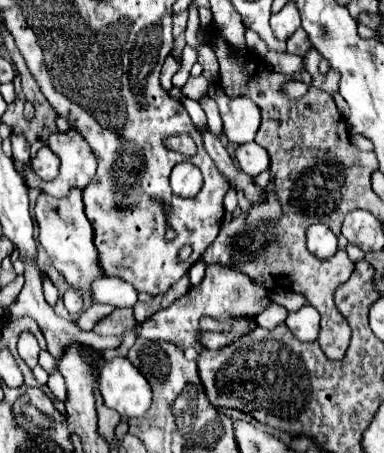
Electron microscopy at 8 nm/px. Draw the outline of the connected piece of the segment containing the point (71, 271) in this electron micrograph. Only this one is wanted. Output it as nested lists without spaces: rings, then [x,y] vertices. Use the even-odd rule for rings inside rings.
[[[75,188],[67,198],[53,198],[47,194],[39,194],[35,204],[35,220],[39,224],[39,242],[47,250],[53,266],[65,276],[71,288],[83,292],[83,296],[91,298],[91,280],[101,276],[103,270],[99,268],[97,252],[93,246],[93,228],[83,212],[81,190]]]

